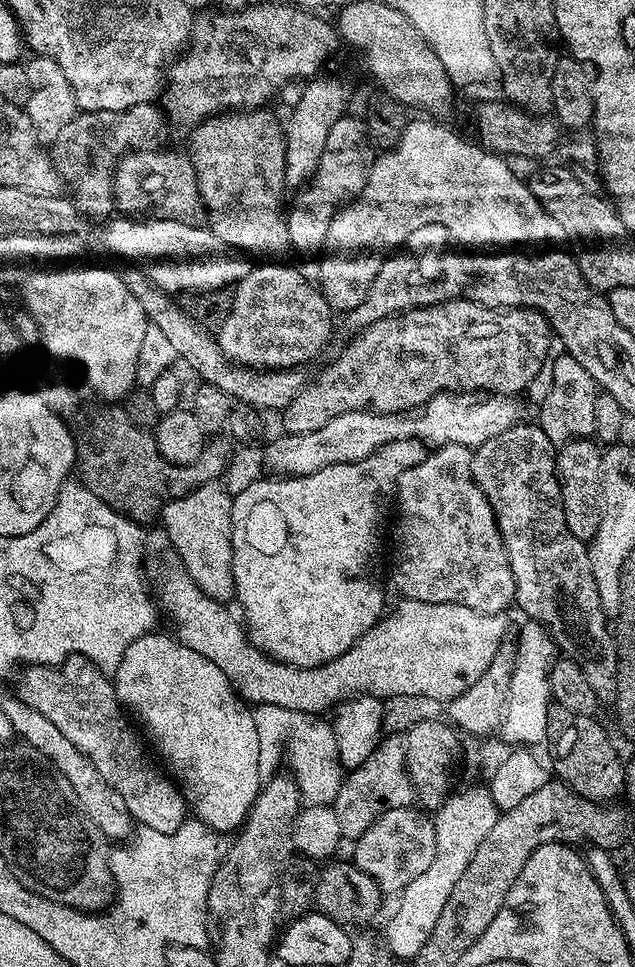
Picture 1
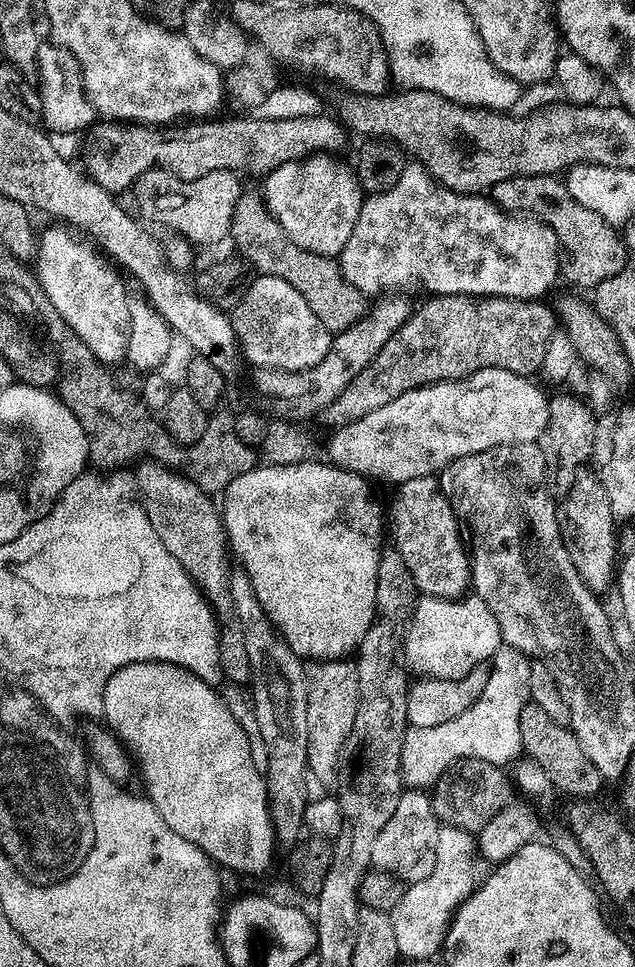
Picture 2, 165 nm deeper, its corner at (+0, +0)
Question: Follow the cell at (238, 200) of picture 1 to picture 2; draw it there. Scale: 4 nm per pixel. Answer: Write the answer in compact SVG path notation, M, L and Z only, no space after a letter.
M263 203L237 204L230 240L236 243L236 248L240 251L237 253L247 260L259 275L277 276L282 278L282 282L290 282L290 286L294 286L294 290L298 290L298 294L306 298L306 306L310 306L310 310L318 314L318 322L322 322L328 332L344 332L359 323L369 311L369 301L363 292L346 282L339 263L335 259L302 250L297 244L290 242L282 226L278 226L278 222L269 215Z

